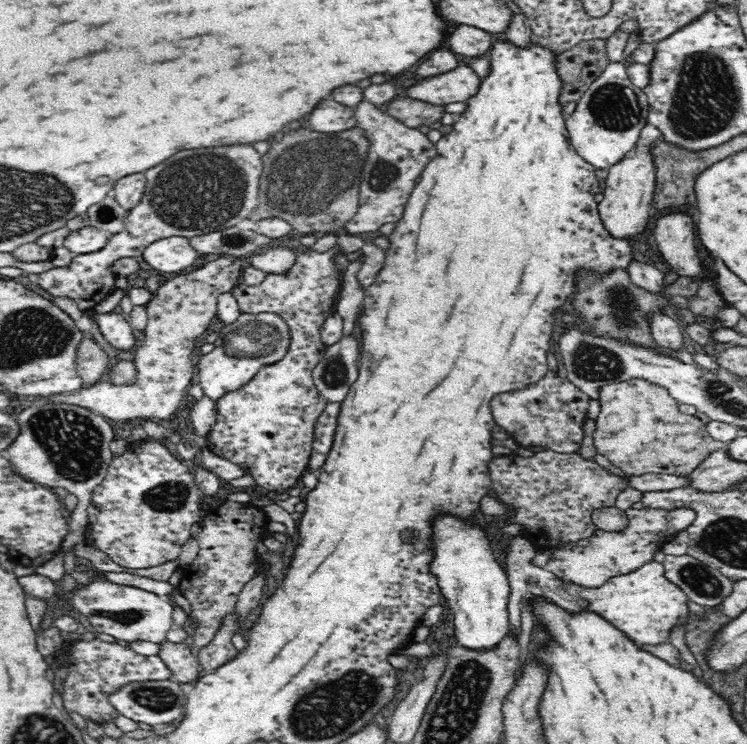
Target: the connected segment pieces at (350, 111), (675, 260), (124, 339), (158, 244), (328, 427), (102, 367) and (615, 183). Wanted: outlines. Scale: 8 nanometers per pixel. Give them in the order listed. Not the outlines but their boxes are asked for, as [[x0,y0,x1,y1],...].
[[310,100,357,132],[653,212,703,280],[82,309,137,350],[142,236,202,274],[307,402,340,472],[76,337,112,386],[598,123,661,239]]

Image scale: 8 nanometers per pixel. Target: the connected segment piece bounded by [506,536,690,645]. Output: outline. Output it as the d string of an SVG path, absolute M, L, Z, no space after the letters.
M522 536L514 537L508 544L506 572L511 589L507 610L511 615L518 615L521 612L521 602L524 598L545 597L572 614L584 610L599 614L638 645L668 642L670 629L675 624L679 622L686 625L689 612L687 602L690 600L681 588L664 576L663 563L653 560L643 564L634 572L608 579L598 588L586 588L564 582L545 567L534 565L532 559L536 552L532 543Z

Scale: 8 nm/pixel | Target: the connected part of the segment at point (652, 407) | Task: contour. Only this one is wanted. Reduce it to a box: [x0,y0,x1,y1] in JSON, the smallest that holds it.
[593,378,725,476]

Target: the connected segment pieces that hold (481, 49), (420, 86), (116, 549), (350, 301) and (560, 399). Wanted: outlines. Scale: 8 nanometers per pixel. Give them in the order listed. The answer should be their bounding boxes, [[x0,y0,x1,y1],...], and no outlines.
[[450,24,492,58],[404,65,481,107],[86,439,201,568],[336,254,366,336],[490,370,590,454]]

